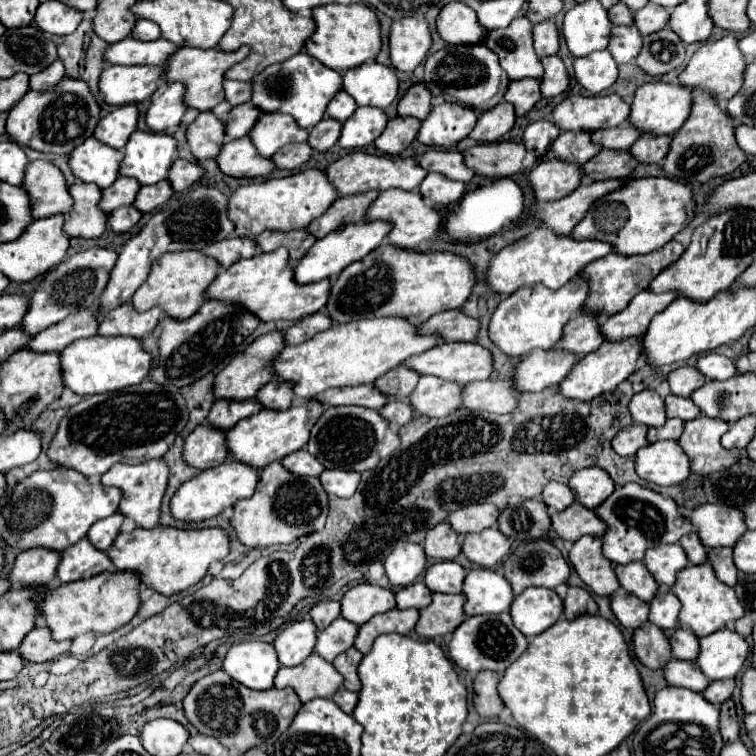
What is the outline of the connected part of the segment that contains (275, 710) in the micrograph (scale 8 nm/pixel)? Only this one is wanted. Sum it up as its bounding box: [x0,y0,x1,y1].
[184,670,302,754]

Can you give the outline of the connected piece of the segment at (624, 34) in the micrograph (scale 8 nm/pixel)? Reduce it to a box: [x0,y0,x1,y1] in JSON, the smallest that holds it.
[608,26,642,64]

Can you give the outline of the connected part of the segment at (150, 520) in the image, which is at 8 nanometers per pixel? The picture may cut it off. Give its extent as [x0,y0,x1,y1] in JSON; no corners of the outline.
[102,458,170,528]

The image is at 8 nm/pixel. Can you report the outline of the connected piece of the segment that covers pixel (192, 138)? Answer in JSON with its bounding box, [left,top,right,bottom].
[186,112,224,160]

